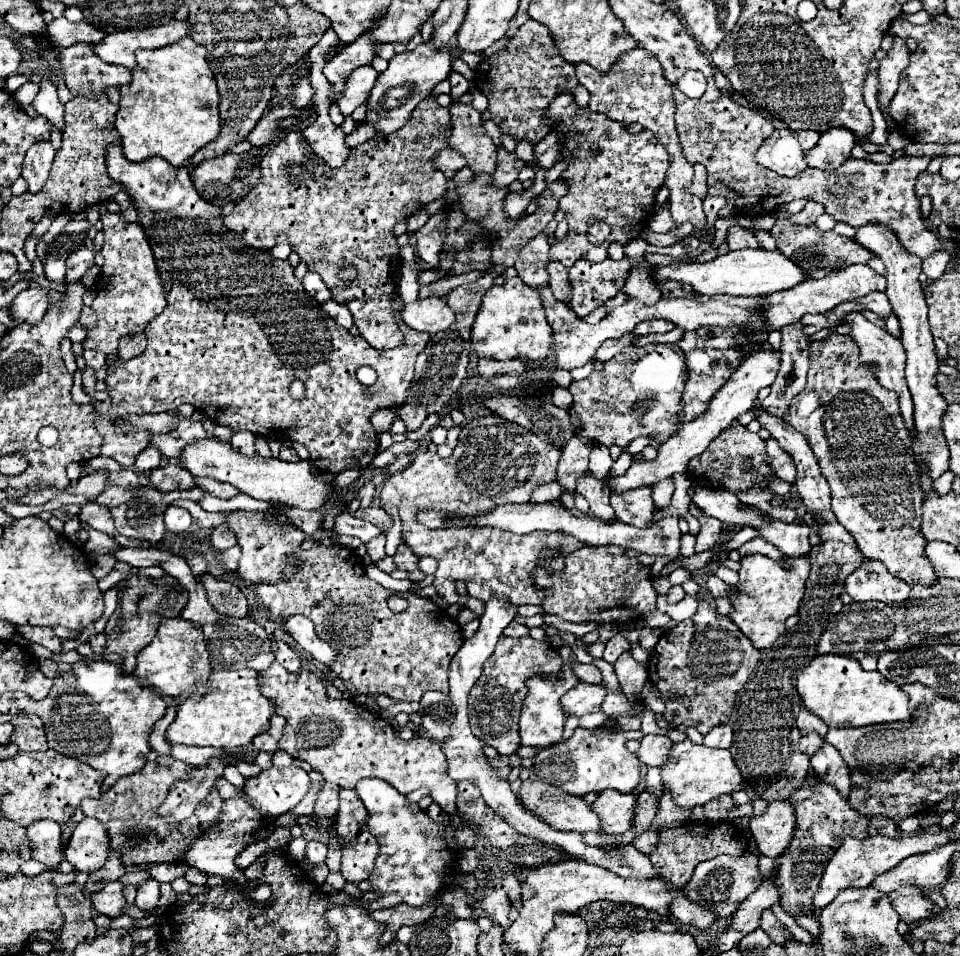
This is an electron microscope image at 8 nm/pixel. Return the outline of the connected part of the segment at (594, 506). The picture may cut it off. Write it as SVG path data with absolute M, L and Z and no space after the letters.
M589 471L579 477L577 493L589 501L593 515L597 515L599 519L605 519L605 521L615 519L615 513L611 511L611 505L609 505L609 495L611 495L609 487L603 481L595 479Z

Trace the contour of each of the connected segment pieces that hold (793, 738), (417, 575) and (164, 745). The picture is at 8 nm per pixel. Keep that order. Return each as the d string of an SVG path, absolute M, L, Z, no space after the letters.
M755 399L753 407L763 413L757 417L759 425L767 429L779 447L793 457L797 467L795 487L807 511L825 519L825 525L819 525L821 543L813 547L809 555L811 575L799 607L799 623L783 633L771 647L763 649L763 659L759 661L759 649L751 647L751 641L743 637L739 627L735 627L729 617L719 615L713 603L699 601L699 609L693 617L661 635L649 657L647 673L659 691L675 697L665 703L667 723L691 725L701 735L707 735L715 725L731 725L735 733L731 755L741 771L747 795L751 799L759 797L767 801L767 797L775 797L775 801L783 801L791 797L793 789L803 787L809 773L809 757L799 751L801 733L795 725L797 713L801 711L795 679L799 671L803 671L803 667L807 667L807 663L811 663L817 655L817 641L825 631L829 607L843 591L845 579L861 567L865 557L853 535L835 519L831 511L829 485L821 477L807 437L783 419L767 415L759 399Z
M401 544L393 556L394 563L399 570L409 573L409 580L419 582L424 579L425 574L419 569L419 558L410 550L410 548Z
M169 701L165 715L155 723L155 727L153 727L153 731L151 731L149 745L151 745L153 751L157 751L157 755L171 755L171 745L165 741L165 731L167 731L167 727L173 723L175 711L177 711L179 703L181 703L181 701Z

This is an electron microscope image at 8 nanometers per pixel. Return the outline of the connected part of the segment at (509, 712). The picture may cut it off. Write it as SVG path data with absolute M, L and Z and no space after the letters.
M499 637L495 653L483 665L483 673L475 683L475 689L469 695L469 723L475 737L487 741L497 749L499 755L513 755L521 747L519 737L519 715L521 705L527 695L525 681L531 675L557 675L561 667L561 657L547 647L545 641L533 637Z

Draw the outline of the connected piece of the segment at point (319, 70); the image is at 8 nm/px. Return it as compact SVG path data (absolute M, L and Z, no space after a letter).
M329 29L323 37L321 37L321 41L313 47L313 51L309 51L309 57L311 57L311 87L315 89L315 95L313 95L313 103L315 103L315 107L317 107L317 117L301 131L301 135L303 135L303 139L307 141L307 145L311 147L311 151L321 159L321 161L325 161L329 167L341 167L345 161L347 161L347 155L349 155L349 151L351 149L347 149L345 147L345 133L341 131L341 127L337 127L337 125L333 125L333 121L331 121L331 117L329 117L328 106L331 106L332 102L329 100L329 92L331 90L331 84L327 79L325 79L325 75L323 75L323 65L325 65L325 59L323 59L323 55L325 55L325 51L329 51L333 45L335 45L335 41L337 41L339 37L335 35L335 31L333 29Z

